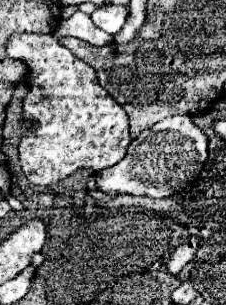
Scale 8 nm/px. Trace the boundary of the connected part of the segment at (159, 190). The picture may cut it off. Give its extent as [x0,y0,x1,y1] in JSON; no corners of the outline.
[96,115,208,199]

